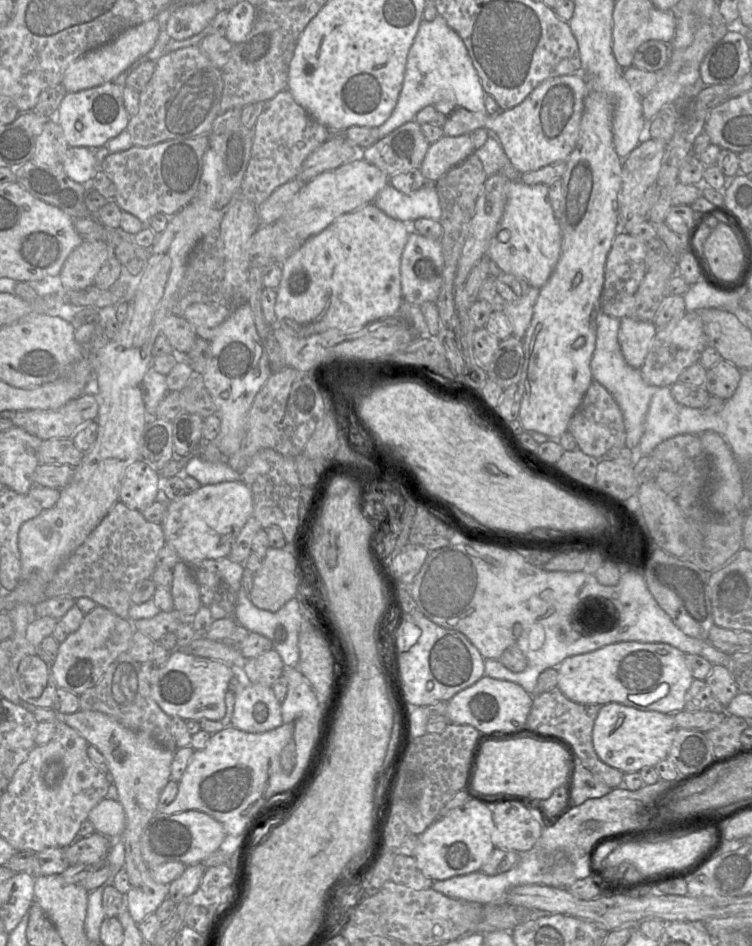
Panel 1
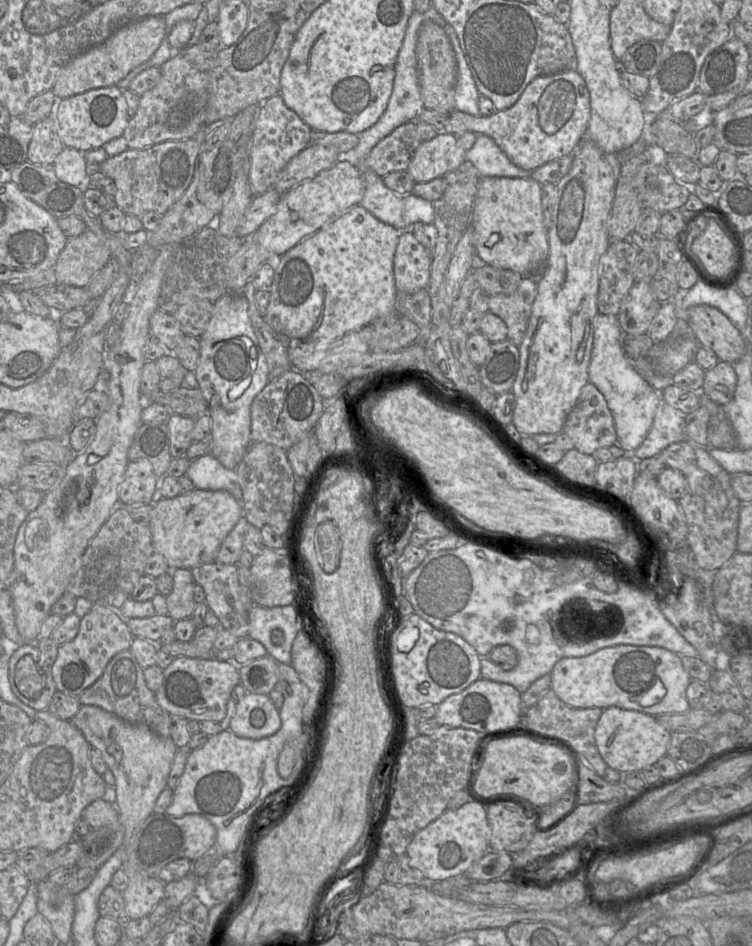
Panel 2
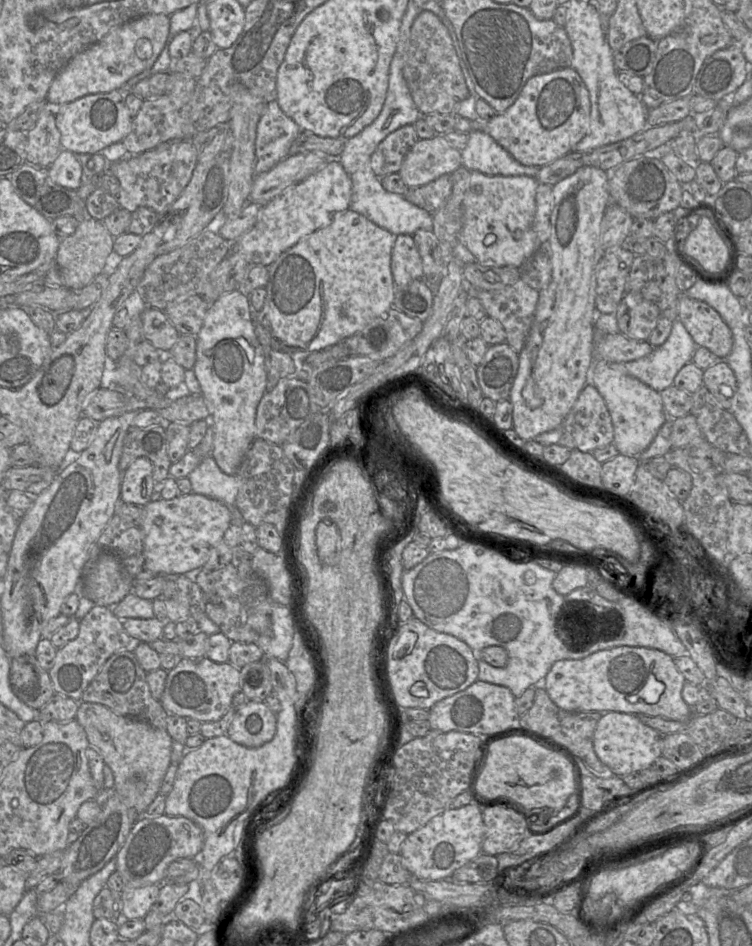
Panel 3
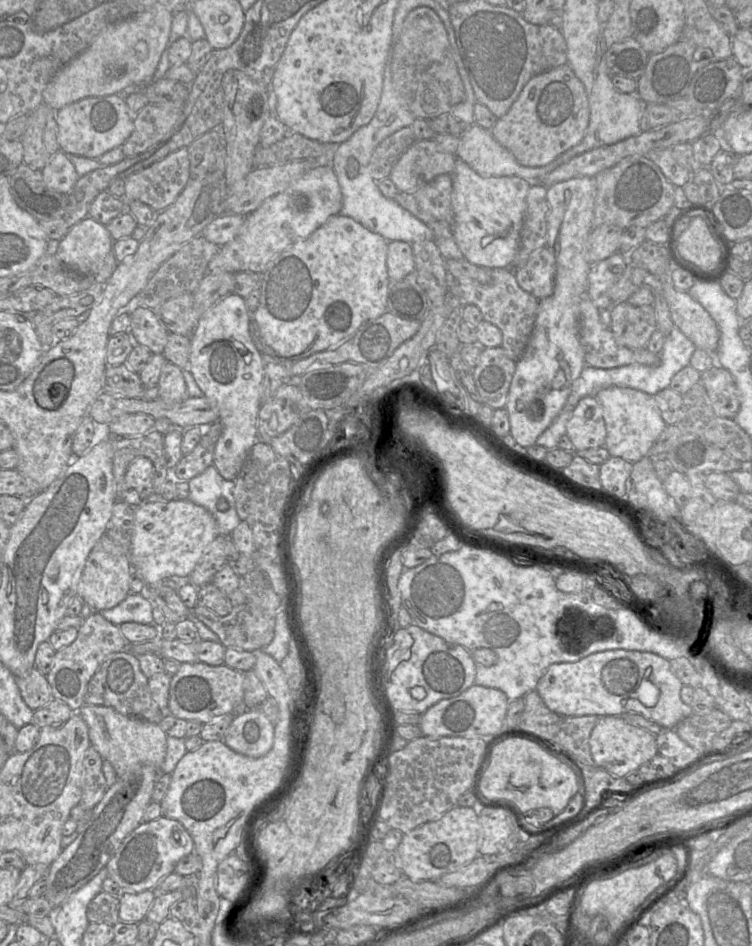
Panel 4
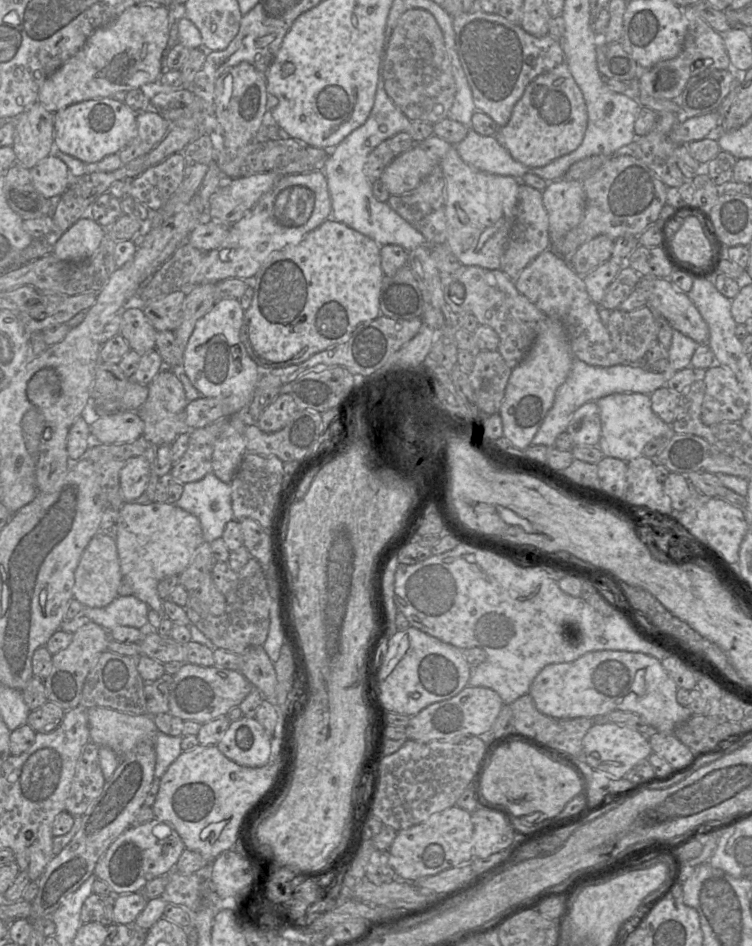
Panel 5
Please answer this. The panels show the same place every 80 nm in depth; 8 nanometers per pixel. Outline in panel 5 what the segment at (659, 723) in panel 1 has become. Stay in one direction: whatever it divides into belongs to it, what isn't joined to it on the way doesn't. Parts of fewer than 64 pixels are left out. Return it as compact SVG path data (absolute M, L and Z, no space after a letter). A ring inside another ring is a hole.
M596 722L583 738L585 762L594 769L616 778L625 774L653 753L648 737L626 726L611 722Z

